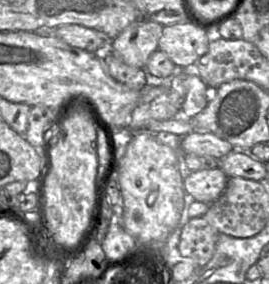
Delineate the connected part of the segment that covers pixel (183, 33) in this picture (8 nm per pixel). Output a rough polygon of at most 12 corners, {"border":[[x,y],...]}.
{"border":[[191,23],[164,26],[158,49],[192,70],[213,33]]}

